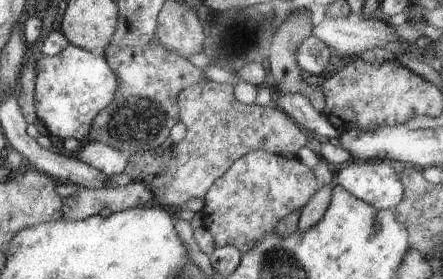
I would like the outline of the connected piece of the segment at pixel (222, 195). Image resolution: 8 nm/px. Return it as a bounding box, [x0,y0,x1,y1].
[202,151,318,254]

